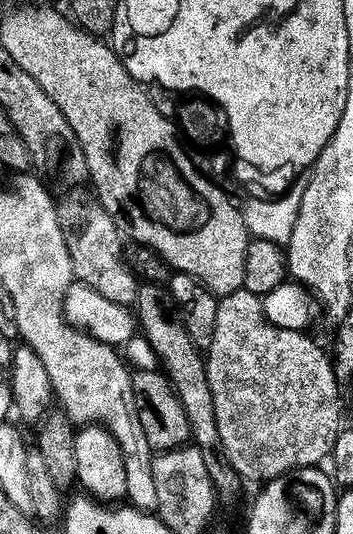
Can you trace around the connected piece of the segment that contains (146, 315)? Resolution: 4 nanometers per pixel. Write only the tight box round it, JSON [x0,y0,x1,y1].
[133,281,220,449]

